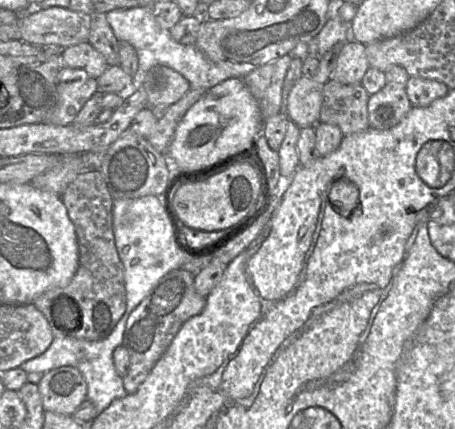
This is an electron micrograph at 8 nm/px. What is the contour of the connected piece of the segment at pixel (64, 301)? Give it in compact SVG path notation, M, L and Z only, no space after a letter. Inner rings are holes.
M100 170L80 173L68 185L61 199L75 227L79 266L67 286L47 290L32 303L48 321L54 337L102 340L112 332L126 310L124 267L113 232L114 199Z

